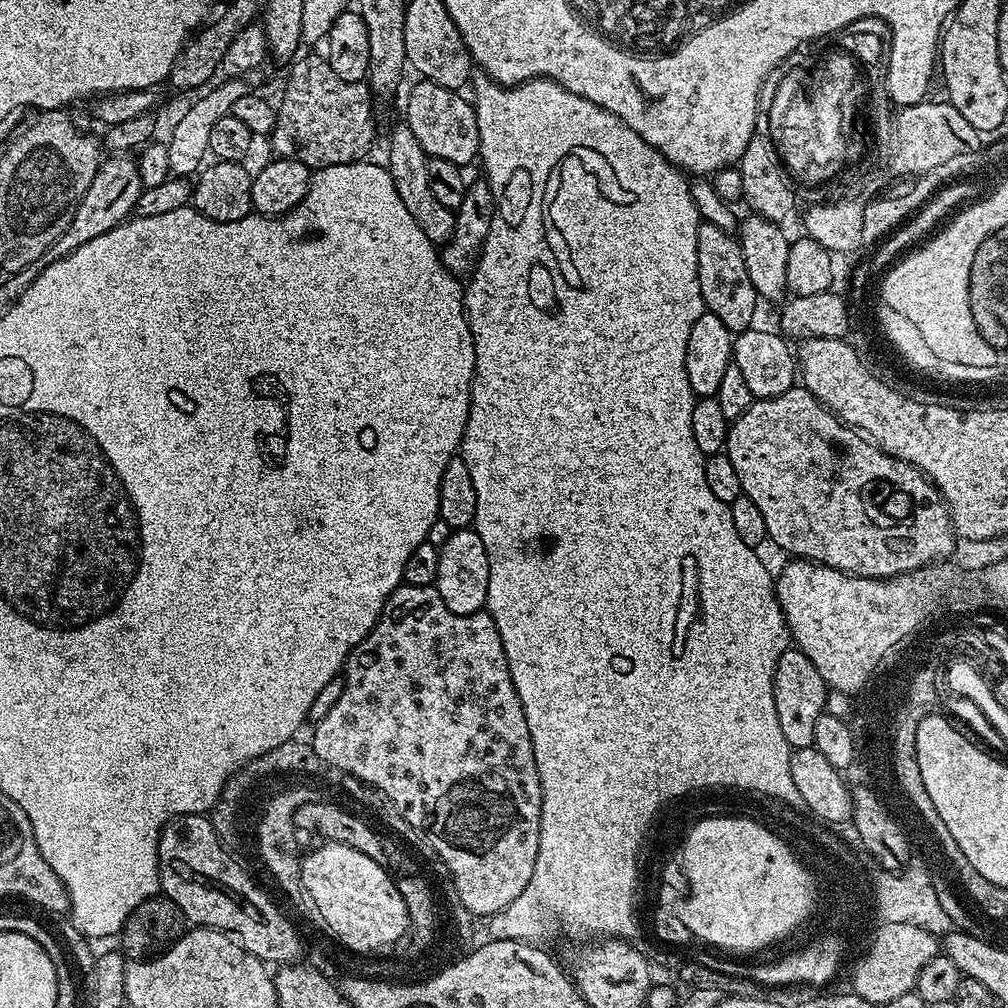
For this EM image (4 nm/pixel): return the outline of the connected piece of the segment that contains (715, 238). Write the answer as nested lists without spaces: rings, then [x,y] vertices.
[[[707,222],[701,223],[698,230],[698,282],[705,309],[722,318],[722,326],[729,328],[733,334],[753,327],[758,297],[750,282],[750,274],[746,274],[739,239]]]

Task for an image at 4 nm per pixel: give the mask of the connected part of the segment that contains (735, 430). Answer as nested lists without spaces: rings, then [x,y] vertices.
[[[793,386],[786,390],[786,394],[775,396],[769,400],[753,399],[752,405],[742,414],[742,418],[731,421],[728,430],[728,442],[726,454],[730,462],[734,462],[734,470],[738,474],[738,482],[742,482],[742,493],[749,496],[762,510],[762,518],[766,518],[766,530],[768,540],[776,543],[787,555],[801,560],[811,560],[814,564],[824,564],[828,568],[837,568],[840,572],[847,572],[849,576],[865,576],[871,580],[889,580],[892,576],[906,576],[927,568],[951,557],[952,550],[957,542],[957,537],[952,530],[952,519],[948,517],[948,508],[944,504],[944,498],[932,485],[932,481],[919,472],[913,464],[907,464],[901,460],[895,460],[890,454],[886,454],[867,436],[857,429],[839,420],[833,412],[829,412],[819,400],[809,394],[803,386]]]

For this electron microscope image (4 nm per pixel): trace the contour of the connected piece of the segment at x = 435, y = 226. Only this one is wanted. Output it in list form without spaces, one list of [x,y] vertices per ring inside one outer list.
[[[400,120],[390,134],[390,144],[388,146],[388,160],[386,167],[391,177],[395,179],[395,190],[398,196],[406,205],[406,210],[414,217],[414,222],[418,223],[422,232],[426,234],[432,244],[443,246],[452,240],[456,215],[453,209],[443,206],[438,201],[434,192],[430,190],[429,178],[429,156],[422,150],[422,144],[410,130],[407,121]]]

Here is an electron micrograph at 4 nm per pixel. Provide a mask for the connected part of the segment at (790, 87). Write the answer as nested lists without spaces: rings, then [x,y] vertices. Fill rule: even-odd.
[[[833,50],[809,72],[788,72],[780,80],[768,108],[767,135],[771,136],[793,181],[820,184],[844,168],[852,144],[848,141],[848,119],[852,112],[852,91],[856,88],[858,65],[849,55]]]

